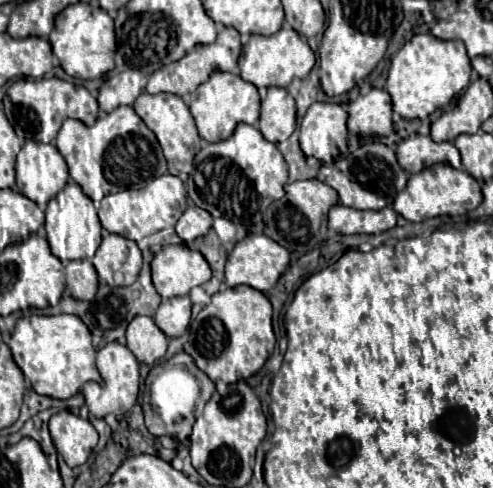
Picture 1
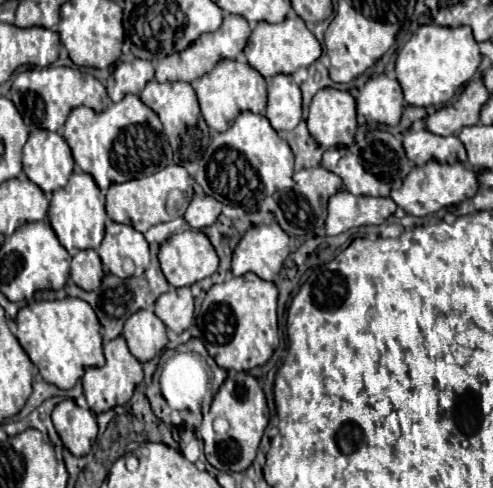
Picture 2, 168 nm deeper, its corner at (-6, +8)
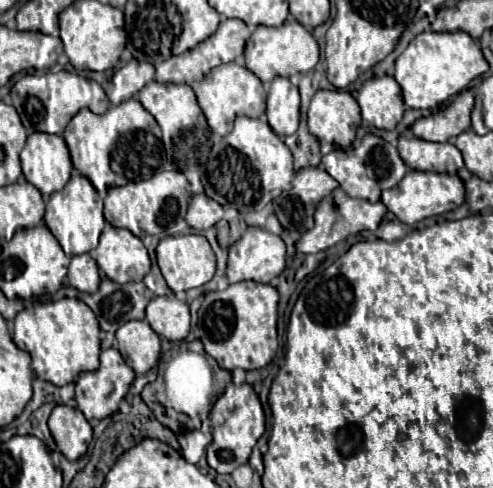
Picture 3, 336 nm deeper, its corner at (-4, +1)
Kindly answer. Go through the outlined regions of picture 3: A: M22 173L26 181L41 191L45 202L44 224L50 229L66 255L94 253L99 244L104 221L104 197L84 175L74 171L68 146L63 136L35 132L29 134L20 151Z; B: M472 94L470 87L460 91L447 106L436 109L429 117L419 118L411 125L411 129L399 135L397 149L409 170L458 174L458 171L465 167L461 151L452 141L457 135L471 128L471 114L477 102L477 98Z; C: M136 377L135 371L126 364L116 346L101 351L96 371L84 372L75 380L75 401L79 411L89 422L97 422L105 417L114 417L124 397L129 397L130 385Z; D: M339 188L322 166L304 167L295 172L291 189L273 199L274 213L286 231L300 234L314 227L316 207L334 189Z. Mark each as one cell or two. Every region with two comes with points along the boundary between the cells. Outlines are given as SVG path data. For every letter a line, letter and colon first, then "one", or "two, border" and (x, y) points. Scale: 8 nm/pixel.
A: two, border (74, 171), (61, 189), (55, 191), (46, 199)
B: two, border (410, 129), (415, 136), (426, 140), (434, 142), (451, 141)
C: one
D: one

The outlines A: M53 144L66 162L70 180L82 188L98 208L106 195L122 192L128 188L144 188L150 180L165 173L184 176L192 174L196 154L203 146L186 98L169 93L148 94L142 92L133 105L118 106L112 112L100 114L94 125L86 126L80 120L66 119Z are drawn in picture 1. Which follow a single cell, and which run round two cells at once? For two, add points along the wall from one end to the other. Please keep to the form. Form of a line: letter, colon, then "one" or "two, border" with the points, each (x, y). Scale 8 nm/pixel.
A: two, border (133, 105), (133, 109), (155, 136), (161, 147), (167, 172)

